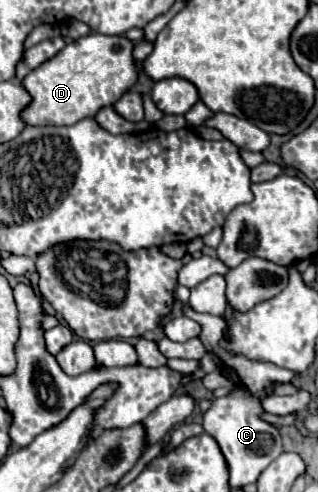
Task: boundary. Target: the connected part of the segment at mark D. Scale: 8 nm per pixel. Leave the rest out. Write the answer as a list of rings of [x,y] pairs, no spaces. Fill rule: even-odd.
[[[85,35],[25,77],[23,87],[31,93],[33,103],[23,111],[23,119],[29,125],[73,125],[85,117],[95,117],[101,107],[119,101],[137,77],[133,41],[123,35]]]

